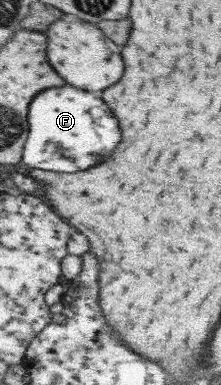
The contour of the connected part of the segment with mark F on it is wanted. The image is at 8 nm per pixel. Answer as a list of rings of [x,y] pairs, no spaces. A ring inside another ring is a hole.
[[[62,86],[44,90],[36,96],[30,110],[30,138],[26,142],[23,163],[53,173],[80,172],[98,166],[114,154],[122,142],[122,126],[114,110],[94,92],[78,90],[74,86]],[[100,144],[100,146],[98,146]]]

